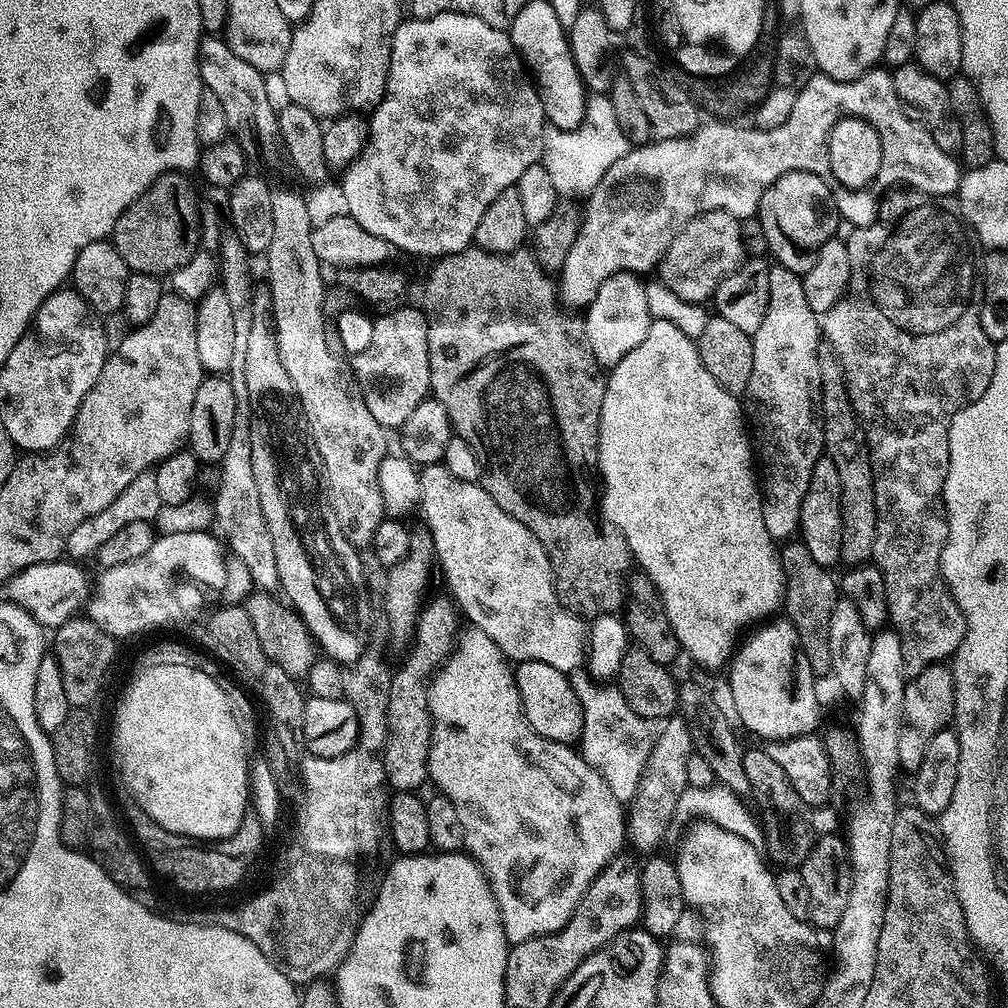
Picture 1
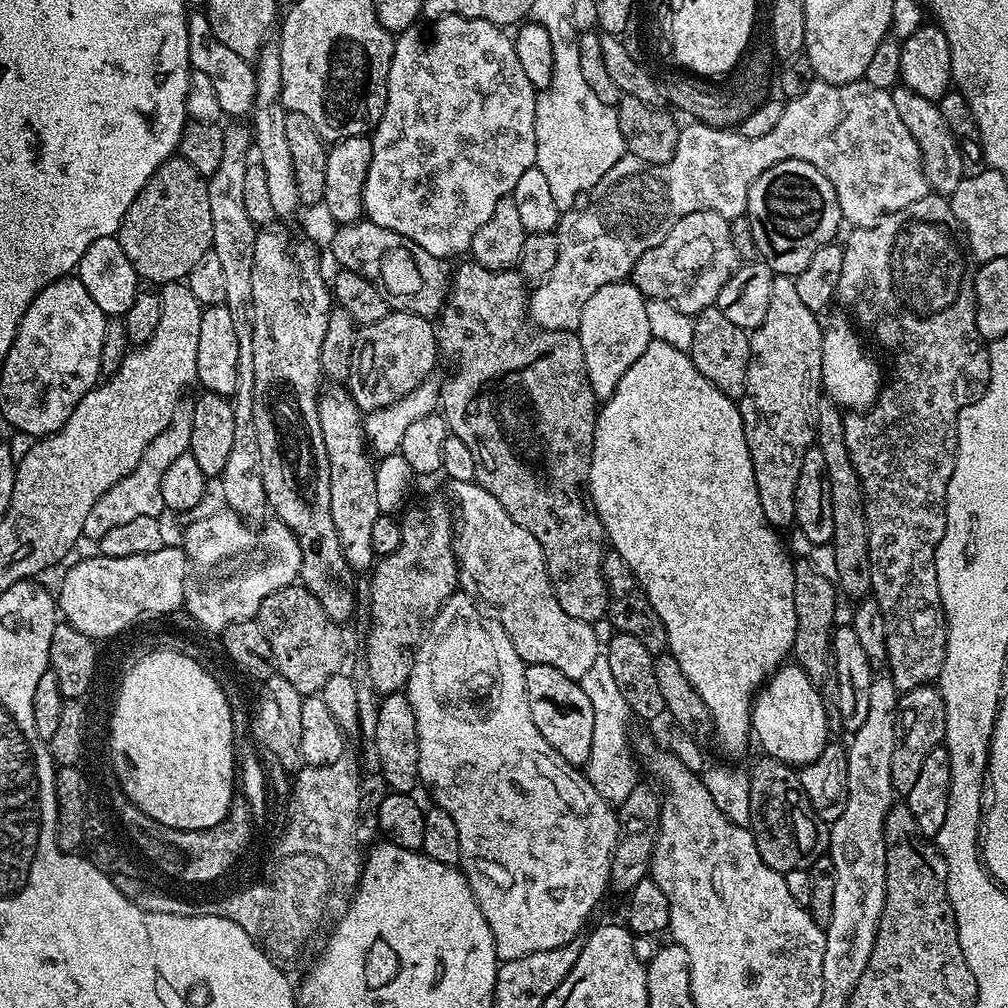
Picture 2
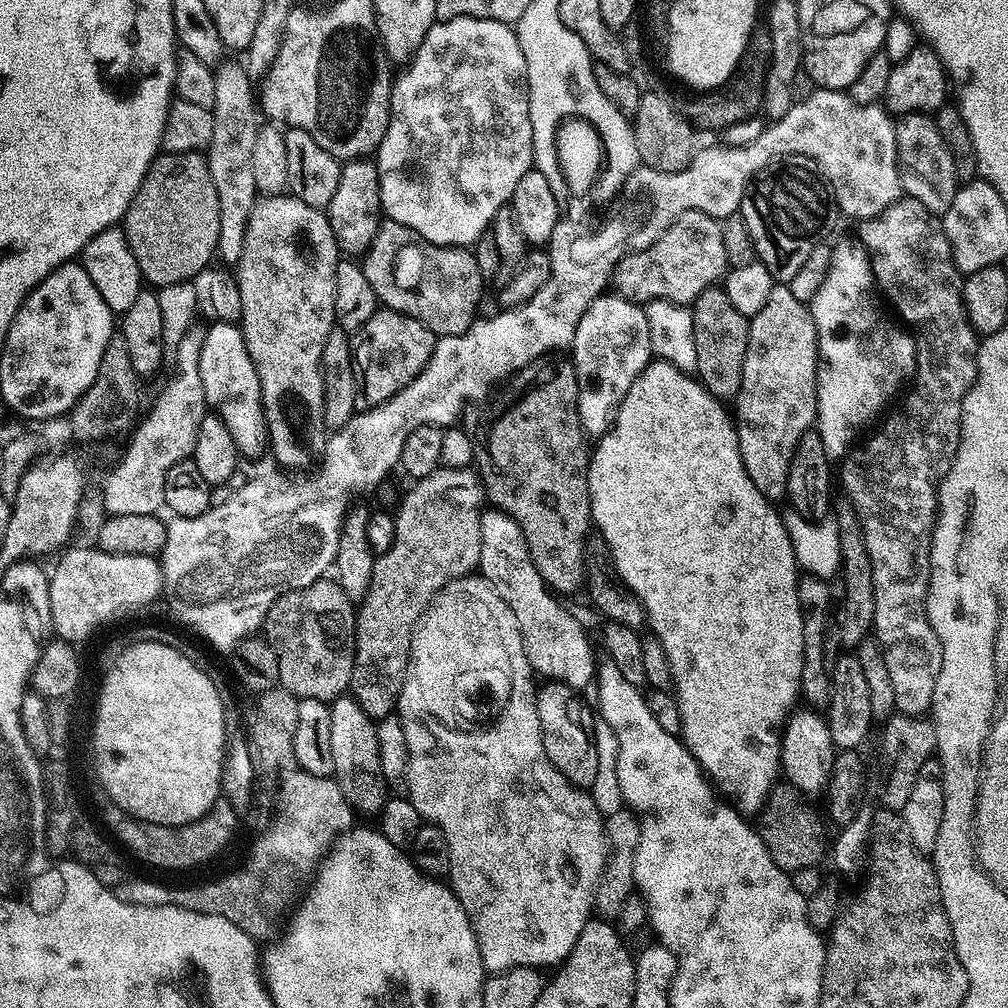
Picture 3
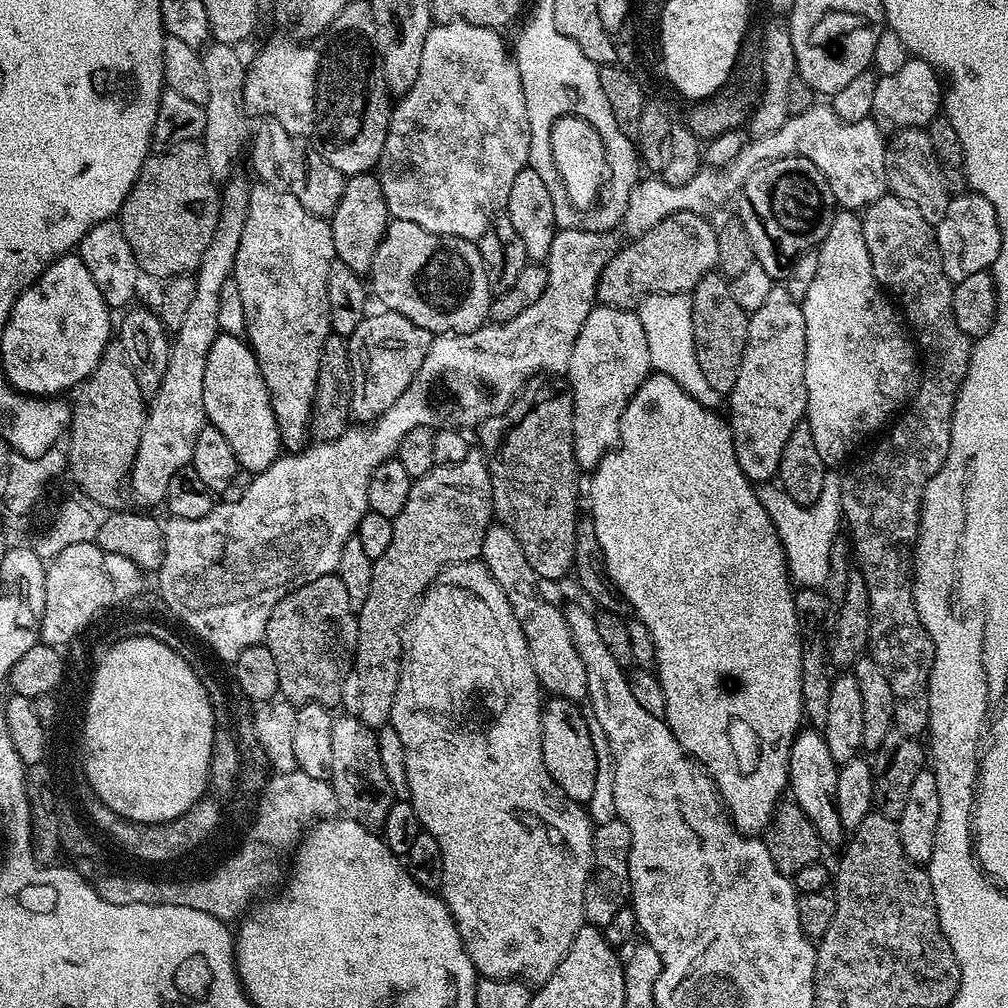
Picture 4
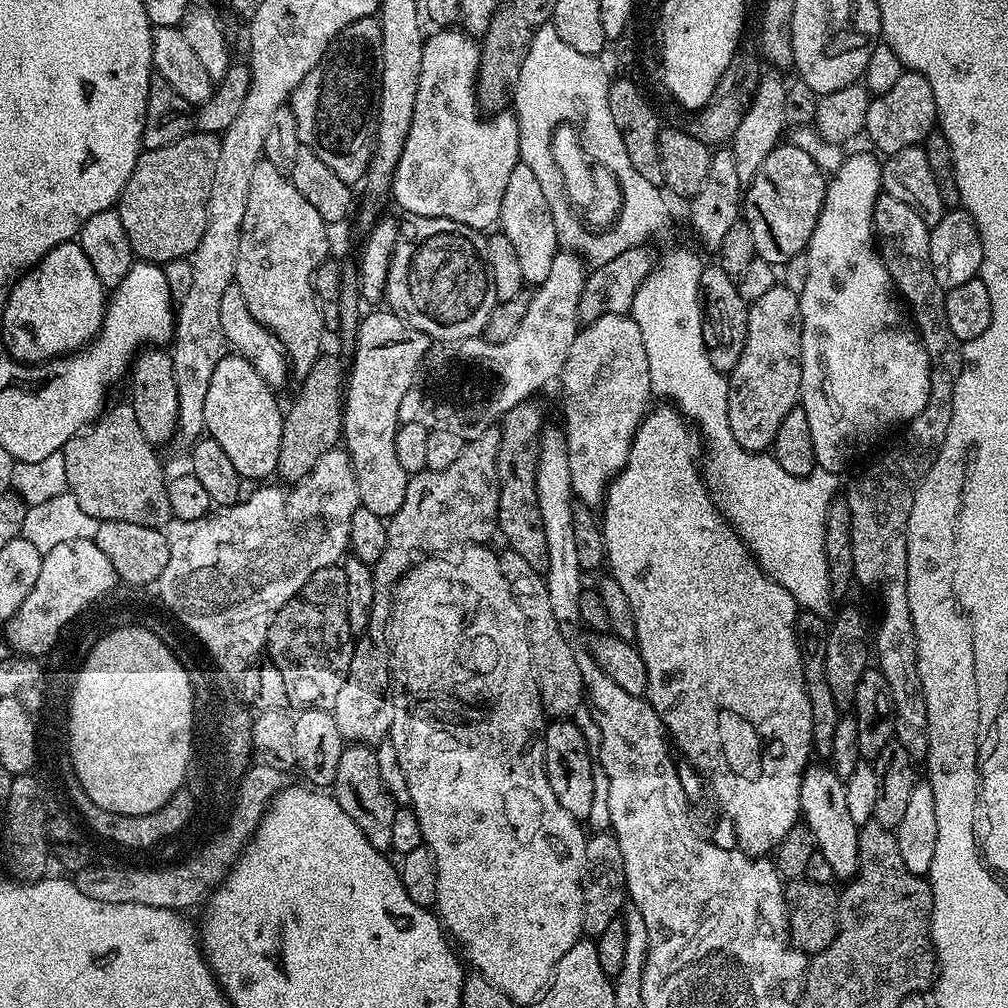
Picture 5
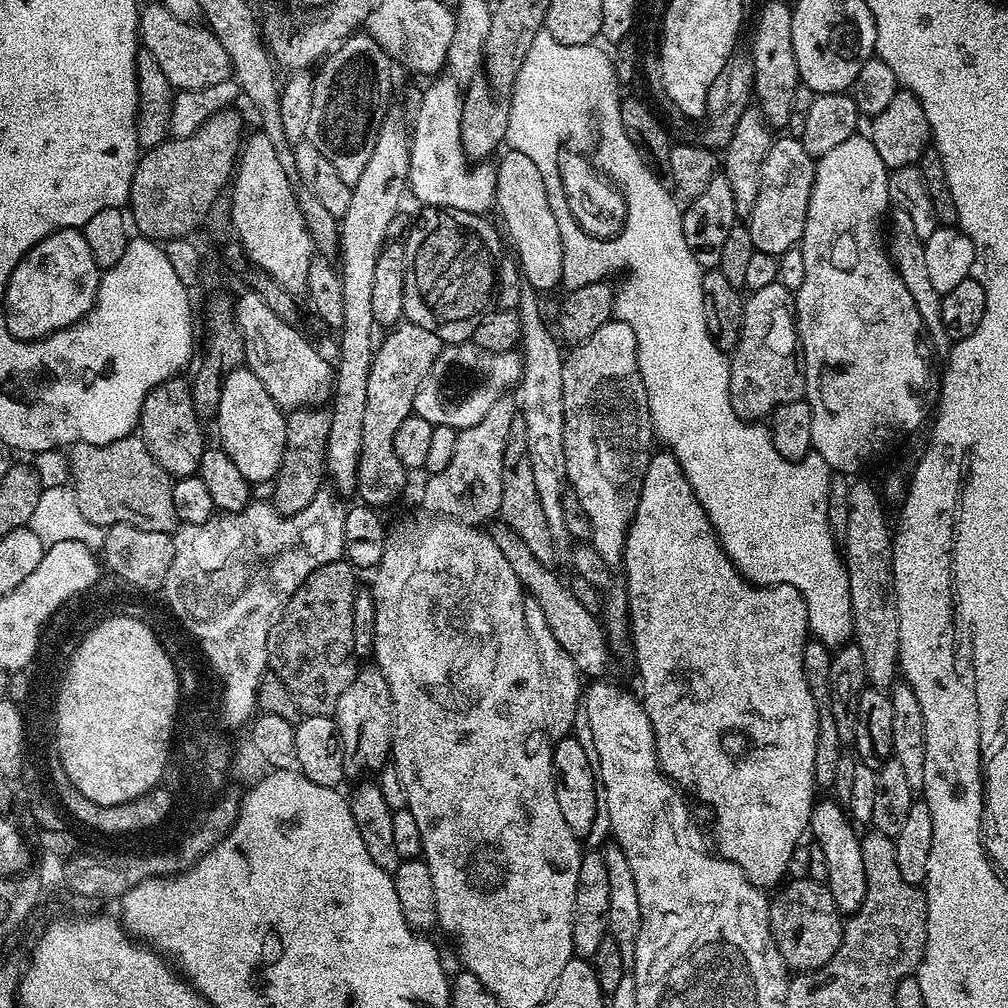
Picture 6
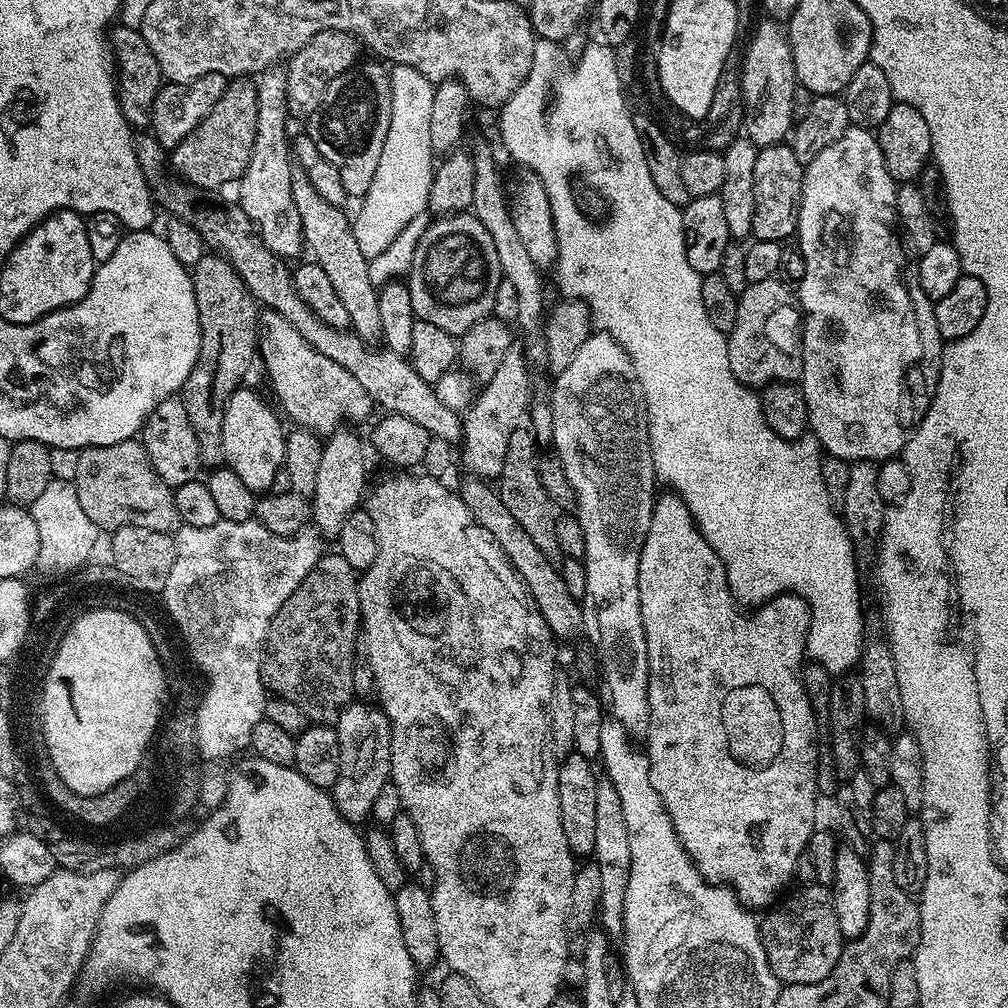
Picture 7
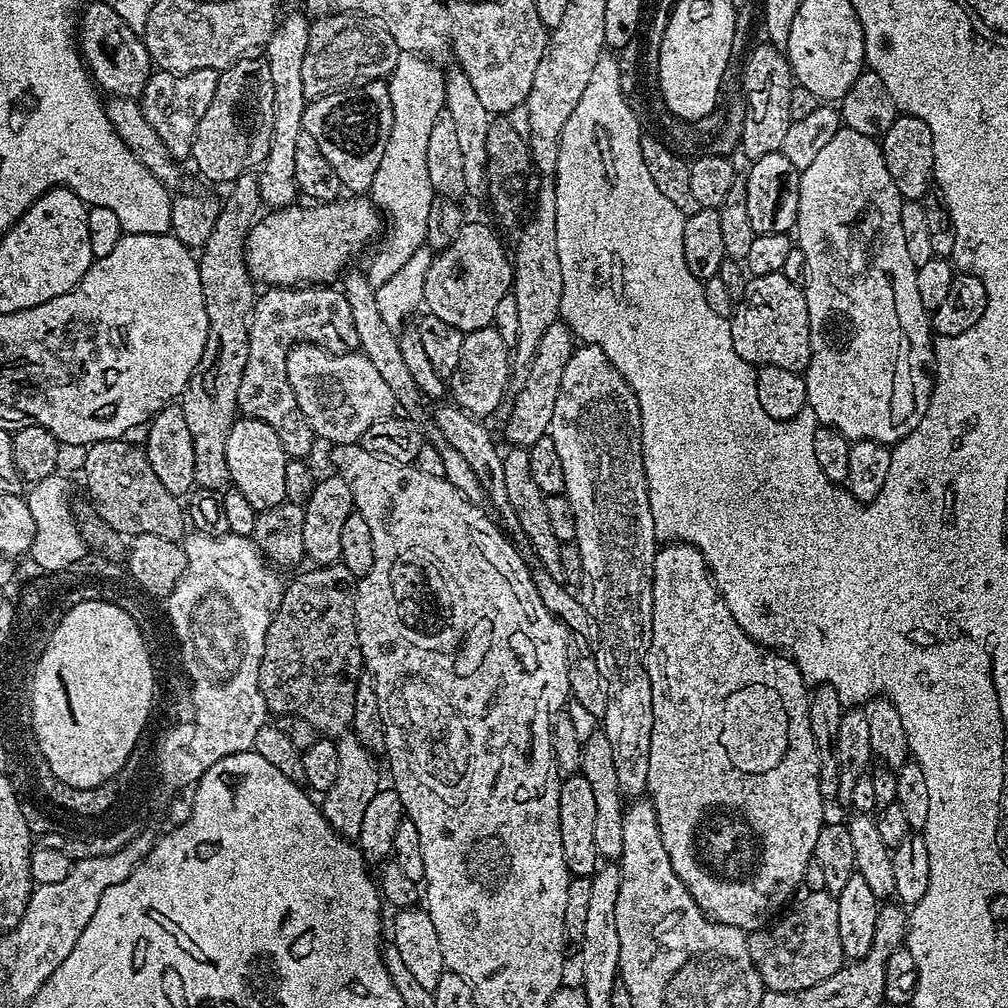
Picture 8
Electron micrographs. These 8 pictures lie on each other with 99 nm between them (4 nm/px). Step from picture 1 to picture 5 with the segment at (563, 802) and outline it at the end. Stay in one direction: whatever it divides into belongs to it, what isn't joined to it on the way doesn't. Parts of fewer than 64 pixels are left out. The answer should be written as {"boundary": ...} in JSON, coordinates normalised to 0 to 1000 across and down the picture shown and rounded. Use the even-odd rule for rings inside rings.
{"boundary":[[[465,540],[457,543],[453,552],[444,553],[444,550],[429,550],[424,554],[418,555],[416,559],[405,564],[403,570],[397,574],[396,579],[391,584],[391,598],[389,601],[389,616],[385,619],[384,636],[389,642],[389,677],[387,680],[387,693],[389,696],[389,724],[387,733],[391,748],[395,748],[395,757],[399,760],[399,768],[403,768],[403,780],[407,784],[409,793],[408,801],[415,812],[415,819],[419,819],[419,831],[421,837],[429,845],[429,850],[433,856],[433,866],[435,867],[435,887],[431,898],[441,922],[446,926],[447,932],[458,941],[459,947],[464,947],[463,955],[469,956],[471,963],[477,968],[481,968],[498,986],[502,986],[514,998],[526,998],[531,992],[535,992],[541,984],[544,983],[544,977],[548,975],[548,968],[552,965],[554,954],[577,931],[579,925],[579,856],[581,855],[581,825],[577,820],[576,814],[570,813],[558,800],[554,800],[554,792],[550,792],[550,784],[546,784],[546,776],[542,772],[540,763],[540,723],[542,721],[542,711],[540,701],[536,699],[536,683],[532,680],[532,669],[528,665],[528,642],[522,633],[522,613],[518,613],[518,605],[514,605],[514,597],[502,577],[502,573],[496,564],[496,552],[487,548],[487,543],[478,540]]]}

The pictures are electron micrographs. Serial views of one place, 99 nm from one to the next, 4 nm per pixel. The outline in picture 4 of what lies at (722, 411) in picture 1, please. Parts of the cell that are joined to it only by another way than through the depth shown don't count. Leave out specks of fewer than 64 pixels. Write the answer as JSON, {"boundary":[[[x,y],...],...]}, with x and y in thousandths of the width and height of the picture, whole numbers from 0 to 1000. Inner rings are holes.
{"boundary":[[[648,368],[637,379],[637,383],[633,383],[629,395],[625,395],[617,411],[615,439],[599,451],[591,464],[586,465],[587,481],[584,484],[582,481],[581,492],[587,495],[585,511],[589,526],[593,526],[593,538],[597,542],[597,550],[603,563],[603,574],[619,592],[622,602],[631,606],[628,607],[630,614],[637,616],[641,625],[645,625],[645,633],[649,633],[649,666],[657,677],[657,688],[661,690],[658,713],[684,751],[691,759],[694,757],[696,761],[702,762],[719,800],[722,801],[721,809],[730,824],[749,830],[757,826],[766,815],[771,799],[779,789],[782,782],[784,740],[799,717],[796,700],[798,637],[794,629],[788,579],[782,569],[778,543],[760,502],[756,502],[753,487],[748,483],[747,477],[740,474],[736,462],[732,462],[723,418],[712,410],[713,408],[696,403],[696,399],[685,395],[685,391],[681,391],[681,387],[677,387],[677,383],[669,379],[669,375]]]}

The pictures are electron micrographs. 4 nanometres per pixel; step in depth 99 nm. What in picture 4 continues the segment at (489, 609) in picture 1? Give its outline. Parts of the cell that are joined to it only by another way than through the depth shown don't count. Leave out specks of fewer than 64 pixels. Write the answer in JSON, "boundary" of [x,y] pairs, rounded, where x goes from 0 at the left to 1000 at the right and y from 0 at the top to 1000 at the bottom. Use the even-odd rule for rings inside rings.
{"boundary":[[[489,519],[488,523],[482,526],[476,552],[488,572],[498,581],[518,621],[524,652],[530,661],[530,669],[534,673],[537,684],[548,690],[557,690],[563,694],[582,695],[581,661],[577,661],[577,653],[573,653],[573,645],[569,645],[569,633],[565,633],[565,621],[555,602],[551,603],[546,596],[536,592],[536,587],[532,584],[534,573],[528,568],[526,558],[522,558],[522,550],[518,550],[518,542],[514,534],[510,534],[508,527],[499,520]]]}

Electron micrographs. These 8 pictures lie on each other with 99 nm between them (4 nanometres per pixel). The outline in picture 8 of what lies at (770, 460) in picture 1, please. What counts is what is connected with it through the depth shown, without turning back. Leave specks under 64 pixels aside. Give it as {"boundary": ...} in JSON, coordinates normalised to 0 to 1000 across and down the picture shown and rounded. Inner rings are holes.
{"boundary":[[[777,270],[746,274],[741,279],[739,290],[729,299],[724,314],[724,335],[728,335],[728,347],[732,355],[741,361],[753,363],[776,363],[780,367],[797,370],[804,359],[804,312],[800,308],[798,287],[791,279],[780,276]]]}

